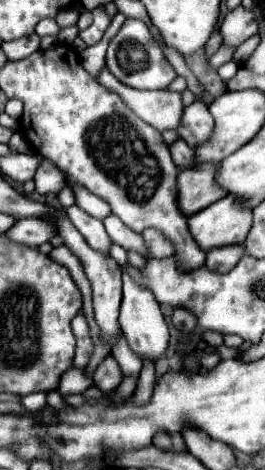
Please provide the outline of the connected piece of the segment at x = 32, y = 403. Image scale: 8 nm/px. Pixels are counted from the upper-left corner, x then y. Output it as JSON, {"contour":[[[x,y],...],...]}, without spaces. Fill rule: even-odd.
{"contour":[[[39,391],[39,393],[33,393],[33,395],[25,395],[21,399],[21,403],[23,403],[23,407],[27,411],[39,411],[41,407],[47,405],[47,393],[45,391]]]}

